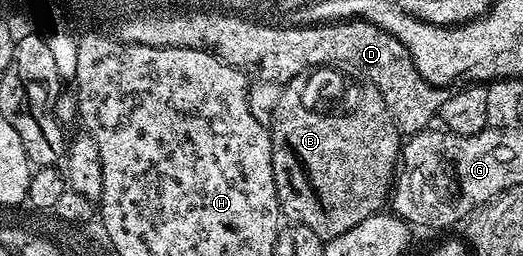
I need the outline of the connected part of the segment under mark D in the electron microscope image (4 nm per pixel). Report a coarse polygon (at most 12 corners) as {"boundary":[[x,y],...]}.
{"boundary":[[360,19],[283,25],[293,69],[333,67],[385,97],[400,132],[449,96],[393,33]]}

